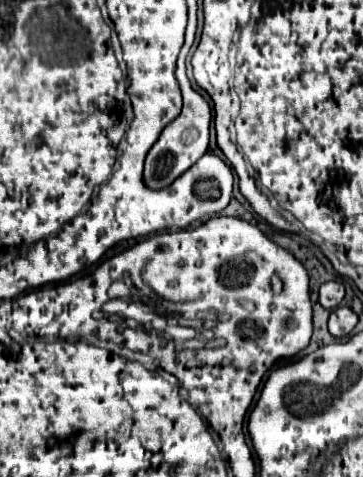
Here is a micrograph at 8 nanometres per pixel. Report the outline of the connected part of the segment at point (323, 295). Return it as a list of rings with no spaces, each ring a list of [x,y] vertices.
[[[333,280],[333,282],[325,282],[321,288],[319,288],[319,304],[327,310],[335,310],[341,300],[345,296],[345,288],[341,282]]]

